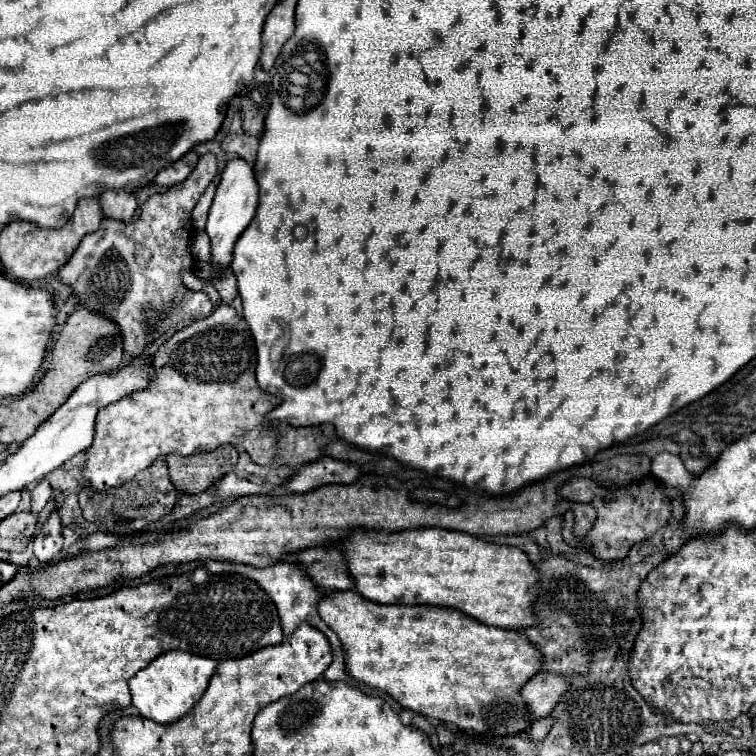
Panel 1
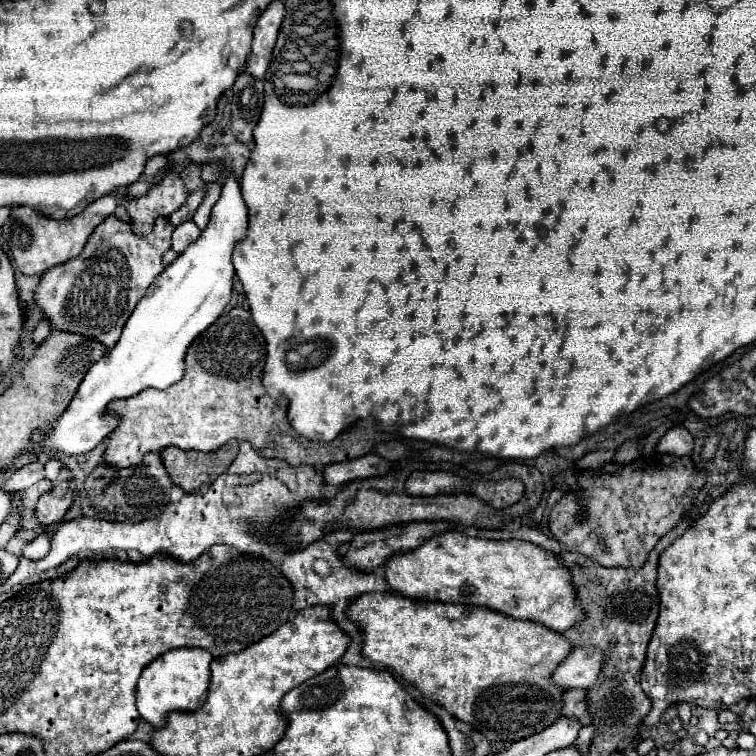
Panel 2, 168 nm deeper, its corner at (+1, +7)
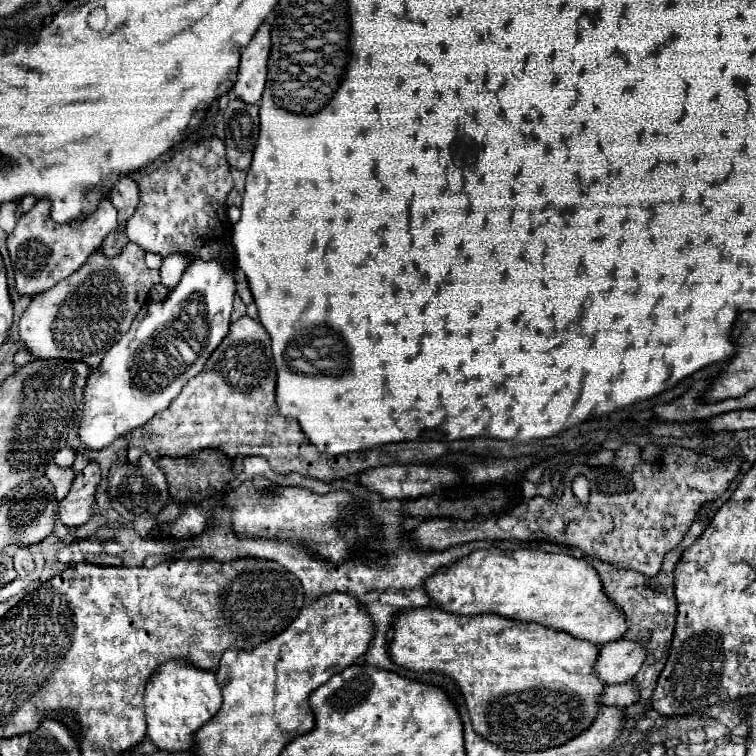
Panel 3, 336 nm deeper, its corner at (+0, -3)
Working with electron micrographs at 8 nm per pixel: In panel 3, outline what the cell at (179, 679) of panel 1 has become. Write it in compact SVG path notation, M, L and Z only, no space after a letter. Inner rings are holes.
M166 662L152 682L146 686L144 694L148 736L164 752L182 752L194 746L194 734L220 710L222 692L216 684L214 672L198 670L188 666L188 662Z

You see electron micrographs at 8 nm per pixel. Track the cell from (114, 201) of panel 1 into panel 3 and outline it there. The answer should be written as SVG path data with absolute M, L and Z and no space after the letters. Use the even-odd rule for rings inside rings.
M210 136L206 142L186 146L182 152L174 154L158 170L148 174L148 184L140 186L140 202L132 218L126 222L124 232L130 242L136 242L146 252L160 254L162 258L170 254L194 256L190 260L222 260L234 266L234 246L232 246L232 224L228 222L226 196L234 188L230 166L226 162L224 142L218 136Z

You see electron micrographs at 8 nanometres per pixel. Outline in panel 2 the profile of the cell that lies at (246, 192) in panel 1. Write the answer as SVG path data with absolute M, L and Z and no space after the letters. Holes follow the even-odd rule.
M225 170L225 180L223 180L223 188L221 188L221 196L217 200L217 204L211 210L211 218L207 228L201 232L201 236L197 238L197 242L193 242L183 254L179 254L179 258L175 262L171 262L157 278L155 282L147 288L145 296L137 302L133 314L129 316L123 334L119 338L119 342L101 358L97 360L89 372L85 374L83 382L79 384L71 404L67 406L67 410L51 422L49 430L41 430L37 428L31 436L31 448L25 452L27 456L35 456L35 458L55 458L55 456L79 456L83 452L93 450L117 424L115 416L107 414L107 404L111 400L117 398L129 398L139 394L145 388L157 388L157 390L165 390L171 384L179 382L183 378L183 358L185 358L185 350L187 344L191 344L191 340L195 340L195 336L199 336L207 326L211 326L219 314L223 312L223 308L227 306L229 298L231 298L231 290L233 290L233 276L235 276L235 268L231 262L233 250L235 246L245 238L247 234L247 206L243 202L241 196L241 186L239 180L235 176L233 170Z

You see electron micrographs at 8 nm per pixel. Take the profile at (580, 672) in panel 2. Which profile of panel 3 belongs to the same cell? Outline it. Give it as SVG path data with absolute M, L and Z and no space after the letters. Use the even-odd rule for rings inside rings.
M620 638L600 646L600 656L596 660L596 676L606 684L620 684L634 678L646 658L646 650L640 642Z

